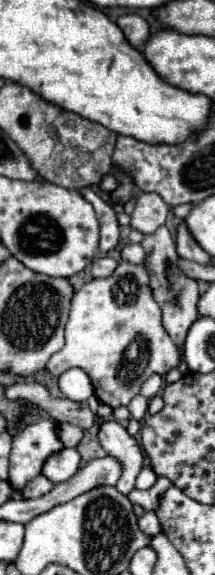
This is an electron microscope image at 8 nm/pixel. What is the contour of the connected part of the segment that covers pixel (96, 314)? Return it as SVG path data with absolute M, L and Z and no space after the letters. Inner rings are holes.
M121 261L115 273L107 279L93 279L85 283L71 299L71 309L69 309L69 321L65 327L65 345L61 351L57 351L49 363L47 371L55 377L65 373L69 367L81 367L93 381L95 387L95 397L109 405L109 407L119 407L119 405L129 405L129 401L139 393L141 385L145 383L147 377L153 373L165 375L169 369L177 367L181 361L179 349L167 335L165 327L161 325L161 307L155 303L149 287L149 275L147 269L141 265L133 265L127 261Z

